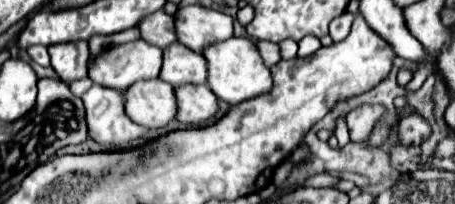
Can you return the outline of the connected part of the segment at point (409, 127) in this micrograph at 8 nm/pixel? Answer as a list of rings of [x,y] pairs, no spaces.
[[[411,114],[397,122],[395,136],[401,146],[419,146],[431,136],[431,126],[421,114]]]

